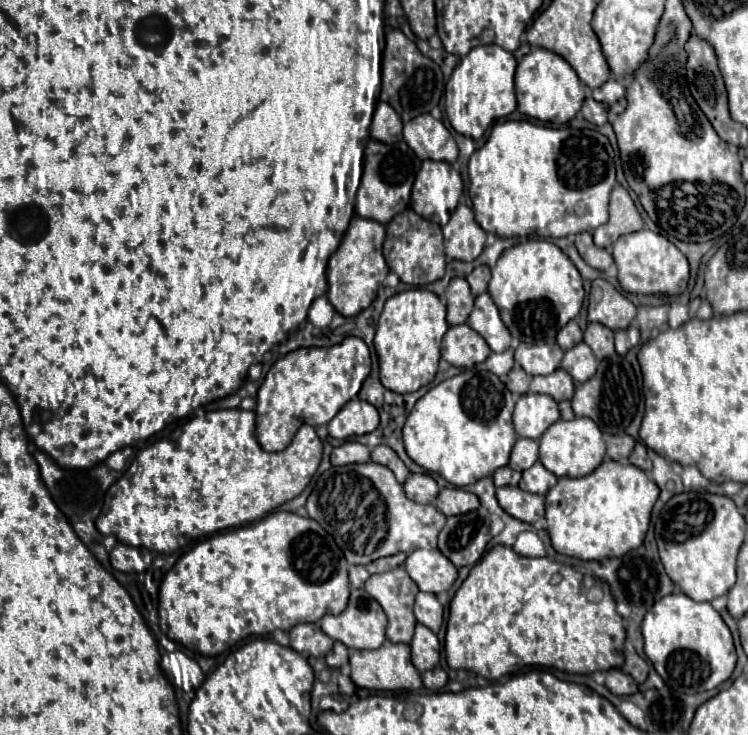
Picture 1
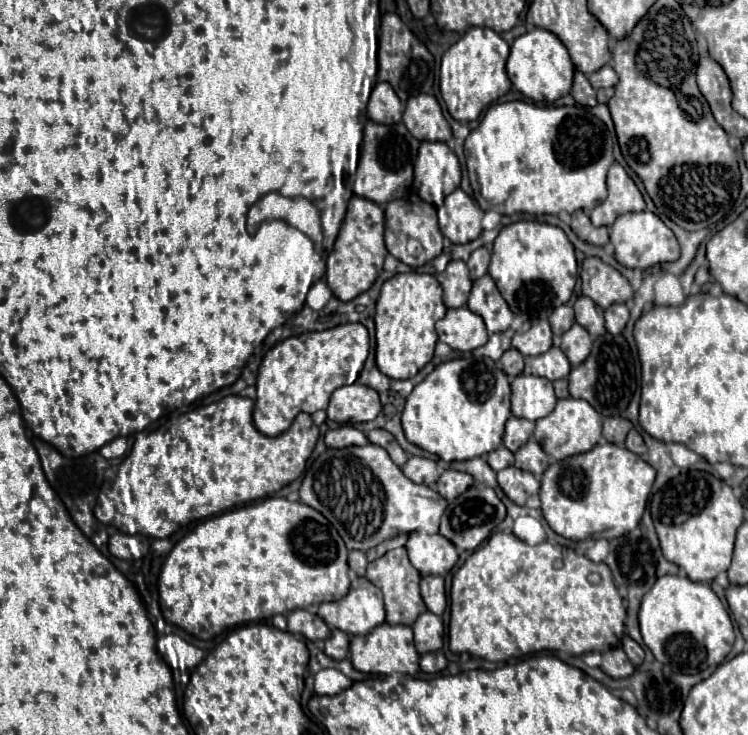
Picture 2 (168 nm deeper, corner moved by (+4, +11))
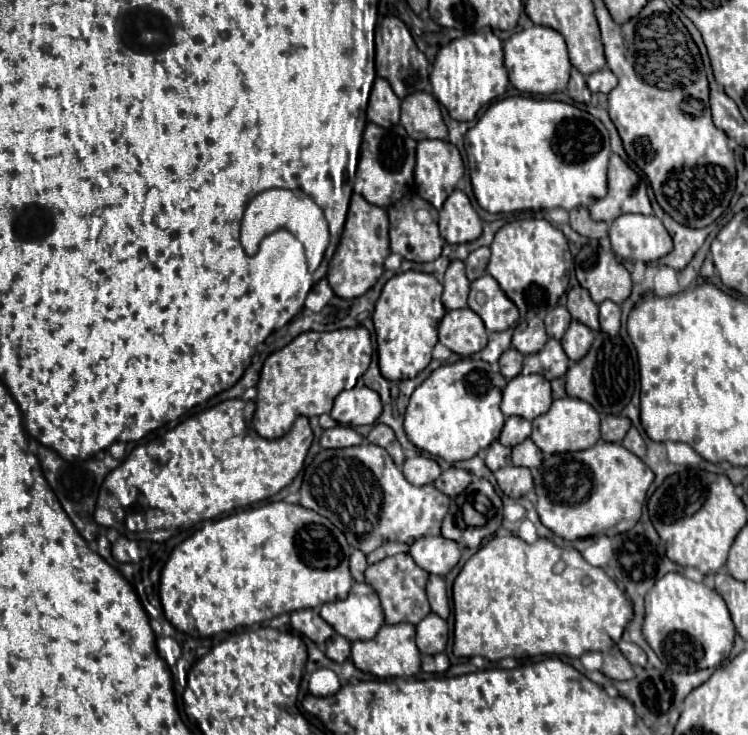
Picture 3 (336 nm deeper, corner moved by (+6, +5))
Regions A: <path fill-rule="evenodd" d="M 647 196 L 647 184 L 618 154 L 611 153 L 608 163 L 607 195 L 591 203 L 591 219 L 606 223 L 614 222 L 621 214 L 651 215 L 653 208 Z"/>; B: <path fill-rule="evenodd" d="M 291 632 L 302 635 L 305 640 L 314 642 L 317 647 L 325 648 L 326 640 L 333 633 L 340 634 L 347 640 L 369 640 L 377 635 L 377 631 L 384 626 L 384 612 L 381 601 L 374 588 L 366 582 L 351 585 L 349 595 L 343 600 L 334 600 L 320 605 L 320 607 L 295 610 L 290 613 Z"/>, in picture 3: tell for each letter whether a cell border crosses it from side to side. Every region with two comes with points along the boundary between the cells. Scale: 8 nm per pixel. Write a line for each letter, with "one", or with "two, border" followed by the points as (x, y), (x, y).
A: one
B: two, border (320, 607), (319, 614), (334, 632)

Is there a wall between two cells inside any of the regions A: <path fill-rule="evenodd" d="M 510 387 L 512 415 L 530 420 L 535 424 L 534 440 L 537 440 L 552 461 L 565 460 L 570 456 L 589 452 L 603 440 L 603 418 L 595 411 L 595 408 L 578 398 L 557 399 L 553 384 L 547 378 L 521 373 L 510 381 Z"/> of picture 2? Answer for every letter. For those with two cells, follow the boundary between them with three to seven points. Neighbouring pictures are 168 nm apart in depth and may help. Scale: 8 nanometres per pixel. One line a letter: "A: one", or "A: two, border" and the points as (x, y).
A: two, border (558, 399), (554, 408), (547, 415), (539, 417), (533, 422)

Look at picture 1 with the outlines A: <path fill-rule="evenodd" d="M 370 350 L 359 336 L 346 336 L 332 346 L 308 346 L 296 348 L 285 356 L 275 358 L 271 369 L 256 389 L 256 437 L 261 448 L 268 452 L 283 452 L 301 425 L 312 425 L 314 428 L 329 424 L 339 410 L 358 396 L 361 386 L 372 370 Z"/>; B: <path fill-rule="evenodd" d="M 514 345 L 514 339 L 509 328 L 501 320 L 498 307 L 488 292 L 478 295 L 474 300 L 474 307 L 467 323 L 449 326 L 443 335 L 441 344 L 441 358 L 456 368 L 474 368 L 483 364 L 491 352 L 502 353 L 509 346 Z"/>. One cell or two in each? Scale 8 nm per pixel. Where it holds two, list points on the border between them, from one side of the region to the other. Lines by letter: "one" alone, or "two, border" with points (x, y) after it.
A: one
B: two, border (467, 322), (486, 342), (491, 351)

